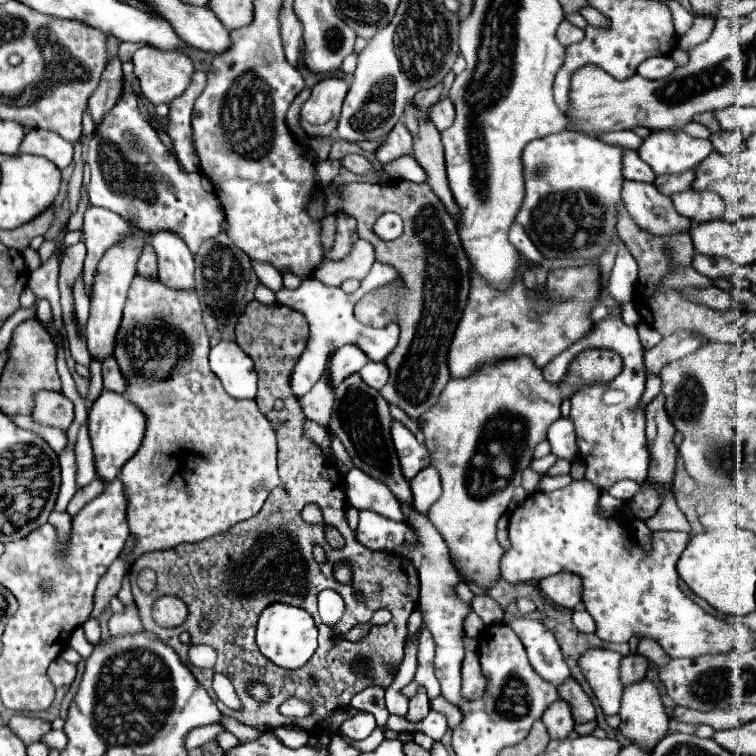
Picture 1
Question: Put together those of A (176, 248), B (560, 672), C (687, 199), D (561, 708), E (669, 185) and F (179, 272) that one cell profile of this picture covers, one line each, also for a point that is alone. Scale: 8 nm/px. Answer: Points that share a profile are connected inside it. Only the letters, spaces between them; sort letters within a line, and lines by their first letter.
A F
B
C
D
E

